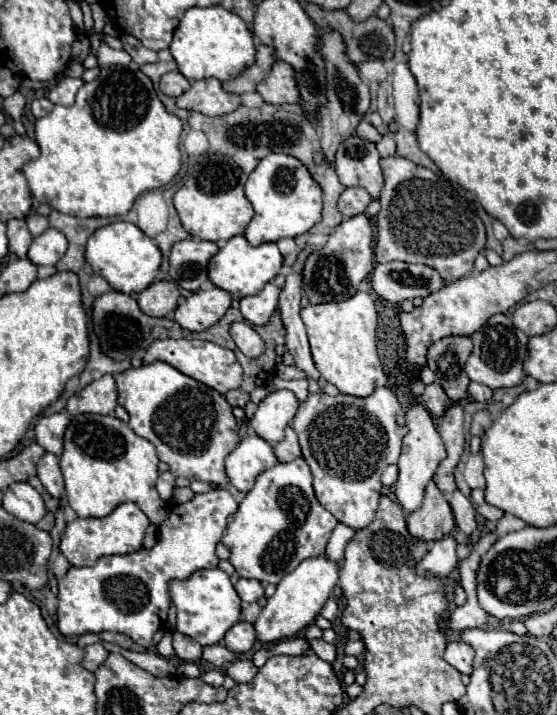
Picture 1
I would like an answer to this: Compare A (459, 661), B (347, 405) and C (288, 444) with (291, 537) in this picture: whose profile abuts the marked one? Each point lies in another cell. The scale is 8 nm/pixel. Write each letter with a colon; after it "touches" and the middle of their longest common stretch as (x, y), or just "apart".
A: apart
B: touches (314, 492)
C: touches (289, 461)

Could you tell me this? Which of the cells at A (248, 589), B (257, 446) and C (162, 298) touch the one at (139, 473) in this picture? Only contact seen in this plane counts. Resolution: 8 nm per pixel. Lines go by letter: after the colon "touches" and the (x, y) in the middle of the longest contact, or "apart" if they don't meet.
A: apart
B: apart
C: apart

